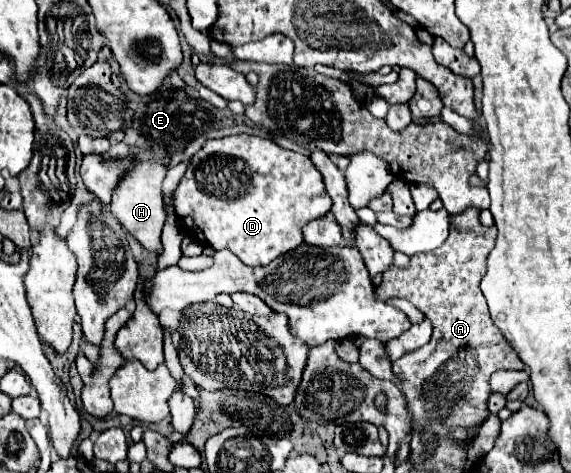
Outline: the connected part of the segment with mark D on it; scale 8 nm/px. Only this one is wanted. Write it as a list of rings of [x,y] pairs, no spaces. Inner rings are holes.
[[[245,133],[205,141],[203,149],[193,155],[185,177],[175,189],[175,211],[183,229],[203,245],[233,251],[245,265],[269,265],[279,255],[293,251],[303,243],[301,229],[309,221],[323,217],[329,209],[331,197],[325,193],[321,173],[307,155]]]

